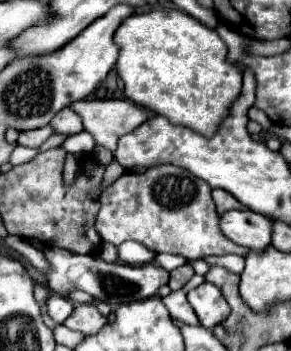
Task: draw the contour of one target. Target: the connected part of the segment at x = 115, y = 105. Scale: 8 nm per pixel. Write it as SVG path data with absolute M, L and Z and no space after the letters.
M86 99L86 101L72 103L70 107L74 107L74 111L78 111L78 115L82 115L84 129L94 135L96 143L104 145L112 153L116 151L116 143L122 135L134 131L136 127L140 127L144 121L148 121L152 117L150 109L140 107L130 99Z

